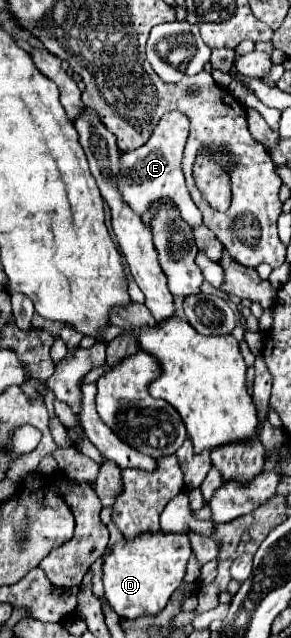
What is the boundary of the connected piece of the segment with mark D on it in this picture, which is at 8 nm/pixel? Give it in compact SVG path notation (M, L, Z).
M162 530L152 536L140 536L140 540L120 542L104 558L102 580L104 596L112 610L120 618L140 618L140 616L158 616L168 604L174 590L182 584L186 576L186 564L192 556L190 540L186 534L164 534Z

